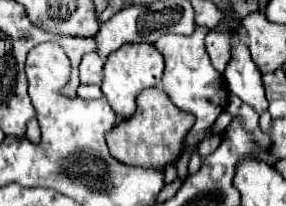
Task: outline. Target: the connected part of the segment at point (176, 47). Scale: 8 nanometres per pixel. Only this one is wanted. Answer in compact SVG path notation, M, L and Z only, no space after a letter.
M197 27L195 33L189 35L189 37L169 33L169 35L159 37L153 43L165 59L165 73L163 73L161 89L175 103L175 107L195 115L195 125L187 135L187 145L189 147L199 145L205 139L209 127L213 125L217 115L227 107L227 99L229 99L229 91L225 93L225 87L223 87L223 75L211 65L209 55L205 51L203 41L205 41L207 33L209 33L207 27Z

